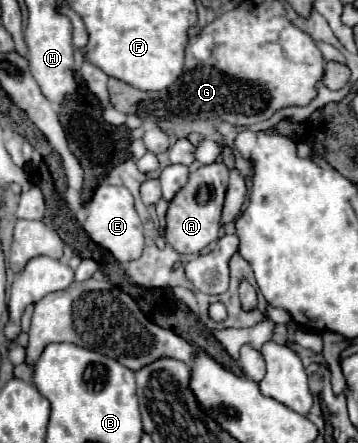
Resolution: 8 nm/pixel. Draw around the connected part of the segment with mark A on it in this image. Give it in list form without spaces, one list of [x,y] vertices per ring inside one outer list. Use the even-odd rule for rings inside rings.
[[[212,162],[208,166],[200,166],[190,174],[188,184],[174,196],[166,212],[166,242],[178,254],[198,254],[210,242],[218,240],[220,230],[220,214],[224,196],[228,190],[230,170],[224,162]]]

